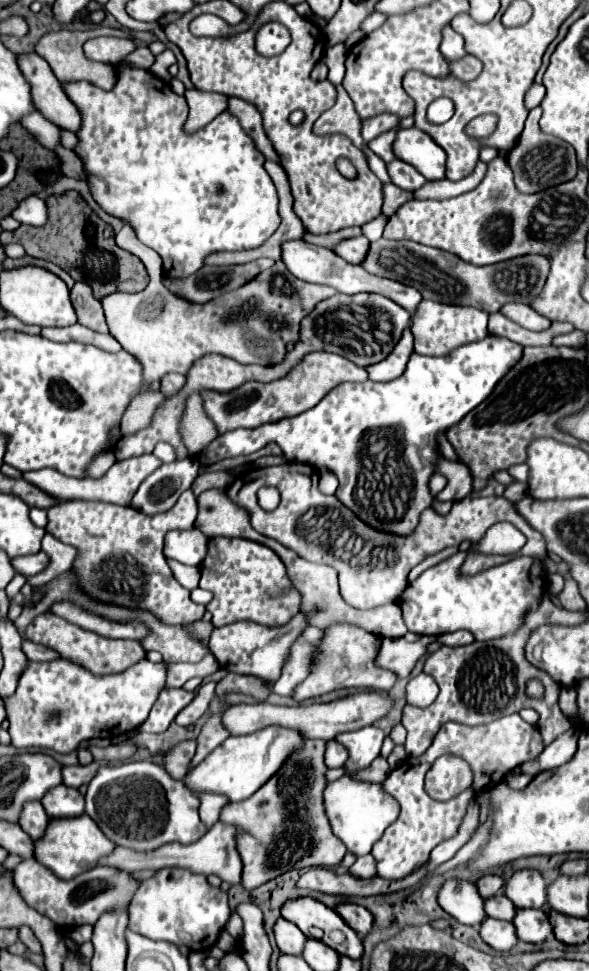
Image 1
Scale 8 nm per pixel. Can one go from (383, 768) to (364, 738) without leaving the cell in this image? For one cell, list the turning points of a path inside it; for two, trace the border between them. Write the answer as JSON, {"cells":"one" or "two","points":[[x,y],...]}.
{"cells":"two","points":[[349,773],[357,769],[370,767],[370,764],[372,764],[372,762],[375,759],[381,757]]}

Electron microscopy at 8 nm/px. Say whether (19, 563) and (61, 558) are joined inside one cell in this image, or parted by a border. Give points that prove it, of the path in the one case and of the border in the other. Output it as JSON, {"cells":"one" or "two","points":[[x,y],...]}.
{"cells":"two","points":[[27,579],[40,574],[40,572],[43,572],[51,565],[48,554],[41,551]]}

